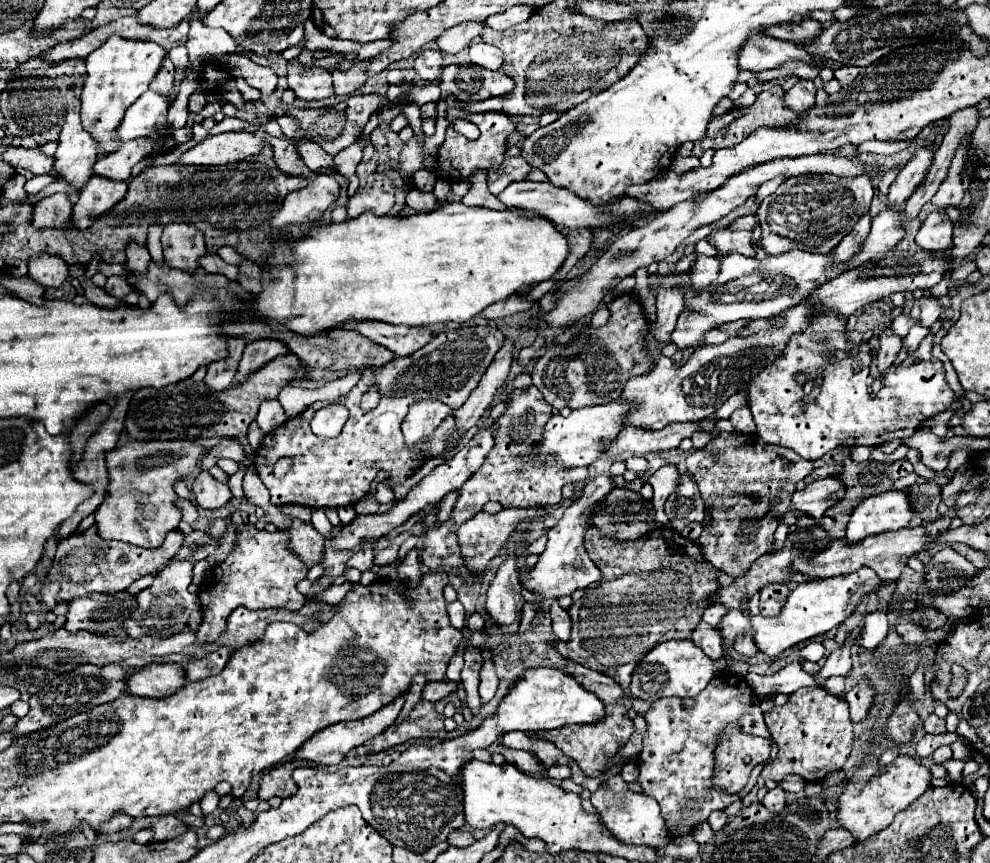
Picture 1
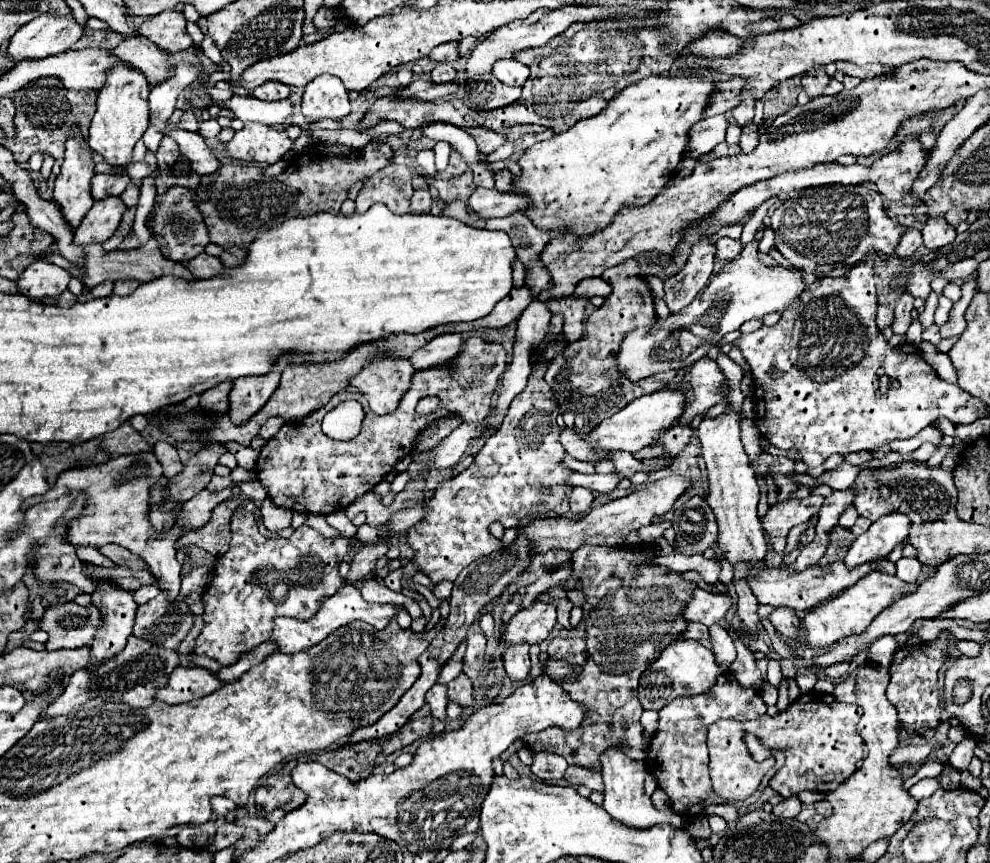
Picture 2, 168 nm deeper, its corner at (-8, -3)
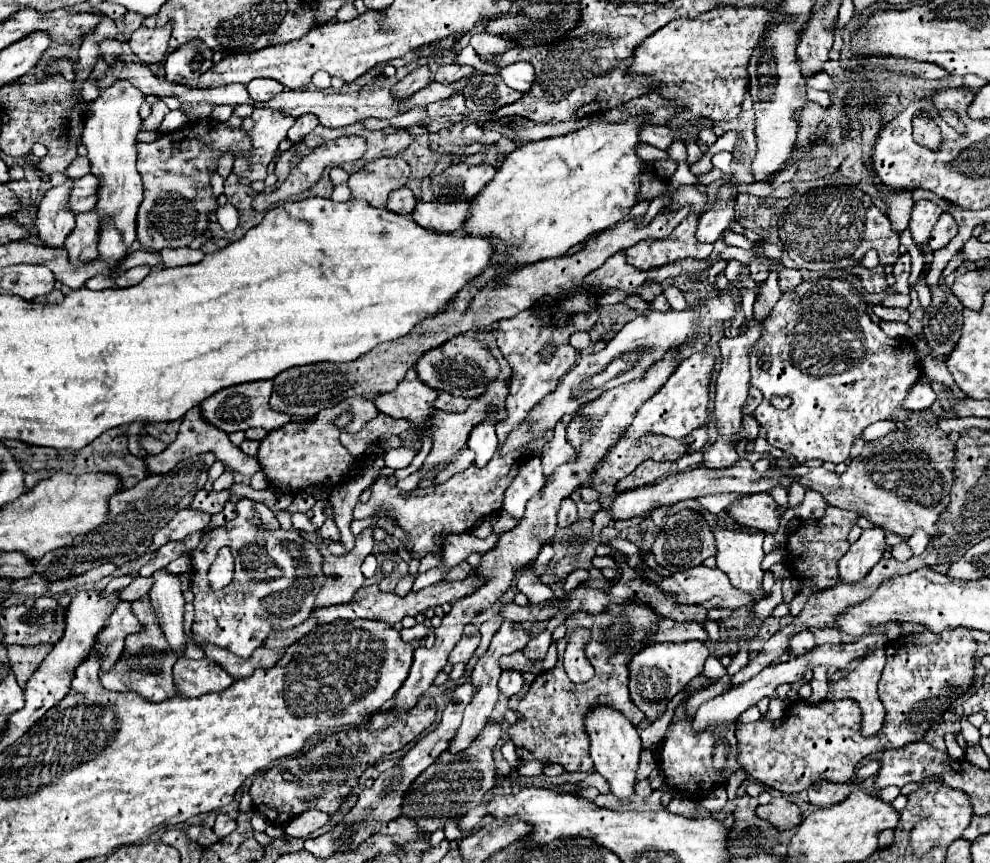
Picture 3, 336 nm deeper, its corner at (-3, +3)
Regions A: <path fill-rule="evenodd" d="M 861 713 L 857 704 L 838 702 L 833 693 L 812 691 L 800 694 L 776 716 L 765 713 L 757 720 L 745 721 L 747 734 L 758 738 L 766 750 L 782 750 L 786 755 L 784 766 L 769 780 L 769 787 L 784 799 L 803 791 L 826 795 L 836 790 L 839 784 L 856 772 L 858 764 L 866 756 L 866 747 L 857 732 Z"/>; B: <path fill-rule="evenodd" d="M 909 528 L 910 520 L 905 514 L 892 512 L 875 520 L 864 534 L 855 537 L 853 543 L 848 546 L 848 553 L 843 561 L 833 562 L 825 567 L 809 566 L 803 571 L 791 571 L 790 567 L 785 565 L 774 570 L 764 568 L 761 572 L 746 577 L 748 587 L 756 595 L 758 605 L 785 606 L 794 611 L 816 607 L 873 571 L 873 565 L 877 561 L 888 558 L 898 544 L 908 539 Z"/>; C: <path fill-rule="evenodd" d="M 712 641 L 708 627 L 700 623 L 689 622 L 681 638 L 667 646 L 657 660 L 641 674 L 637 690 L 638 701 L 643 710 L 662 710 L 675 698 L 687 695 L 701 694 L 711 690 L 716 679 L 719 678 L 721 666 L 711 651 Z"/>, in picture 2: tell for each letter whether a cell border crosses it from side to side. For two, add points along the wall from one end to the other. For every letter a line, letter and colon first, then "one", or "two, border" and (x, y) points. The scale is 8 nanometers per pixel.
A: one
B: two, border (843, 561), (848, 568), (867, 562), (873, 564)
C: two, border (681, 638), (695, 639), (710, 649)

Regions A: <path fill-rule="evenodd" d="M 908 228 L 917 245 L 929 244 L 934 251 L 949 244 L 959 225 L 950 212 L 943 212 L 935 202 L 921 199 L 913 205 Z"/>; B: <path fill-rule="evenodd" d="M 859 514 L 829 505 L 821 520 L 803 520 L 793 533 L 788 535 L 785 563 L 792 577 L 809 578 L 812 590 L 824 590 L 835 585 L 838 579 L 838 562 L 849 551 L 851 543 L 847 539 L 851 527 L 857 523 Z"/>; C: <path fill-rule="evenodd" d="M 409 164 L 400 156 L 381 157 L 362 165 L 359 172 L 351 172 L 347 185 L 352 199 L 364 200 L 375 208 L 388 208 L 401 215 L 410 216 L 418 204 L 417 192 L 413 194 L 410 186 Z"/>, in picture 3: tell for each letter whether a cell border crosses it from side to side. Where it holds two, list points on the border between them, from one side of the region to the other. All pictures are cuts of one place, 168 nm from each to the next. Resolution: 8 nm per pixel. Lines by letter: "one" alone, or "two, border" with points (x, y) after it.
A: two, border (943, 212), (930, 231), (928, 243)
B: one
C: two, border (409, 186), (396, 189), (386, 200), (386, 206)

